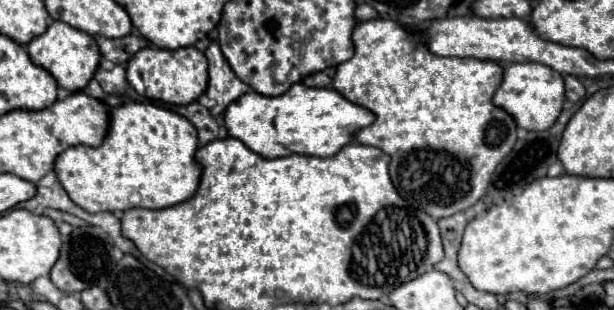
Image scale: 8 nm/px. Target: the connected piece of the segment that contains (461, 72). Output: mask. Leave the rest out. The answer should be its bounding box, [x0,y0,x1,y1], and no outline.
[333,17,517,219]

